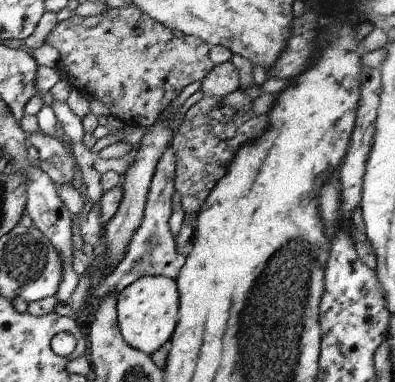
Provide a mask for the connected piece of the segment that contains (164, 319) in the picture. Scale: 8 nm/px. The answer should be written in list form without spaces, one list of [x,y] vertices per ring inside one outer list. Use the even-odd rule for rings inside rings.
[[[144,275],[123,288],[116,301],[120,332],[132,348],[151,355],[162,348],[179,324],[178,282],[169,276]]]

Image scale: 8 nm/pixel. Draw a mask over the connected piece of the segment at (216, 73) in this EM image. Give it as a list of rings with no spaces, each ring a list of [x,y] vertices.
[[[228,60],[222,64],[215,65],[206,78],[201,80],[201,87],[204,97],[225,97],[240,90],[240,74]]]

